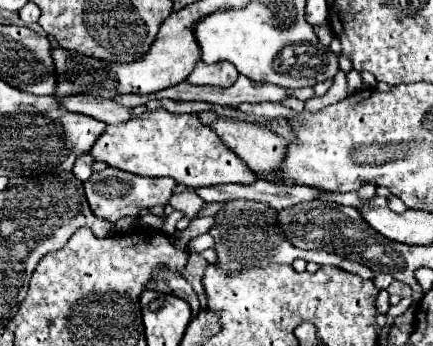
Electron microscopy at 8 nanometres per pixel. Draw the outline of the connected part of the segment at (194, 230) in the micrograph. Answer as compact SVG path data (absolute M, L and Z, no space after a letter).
M214 216L194 218L194 220L188 224L188 228L184 230L184 236L200 236L200 234L208 234L212 226L214 226Z

